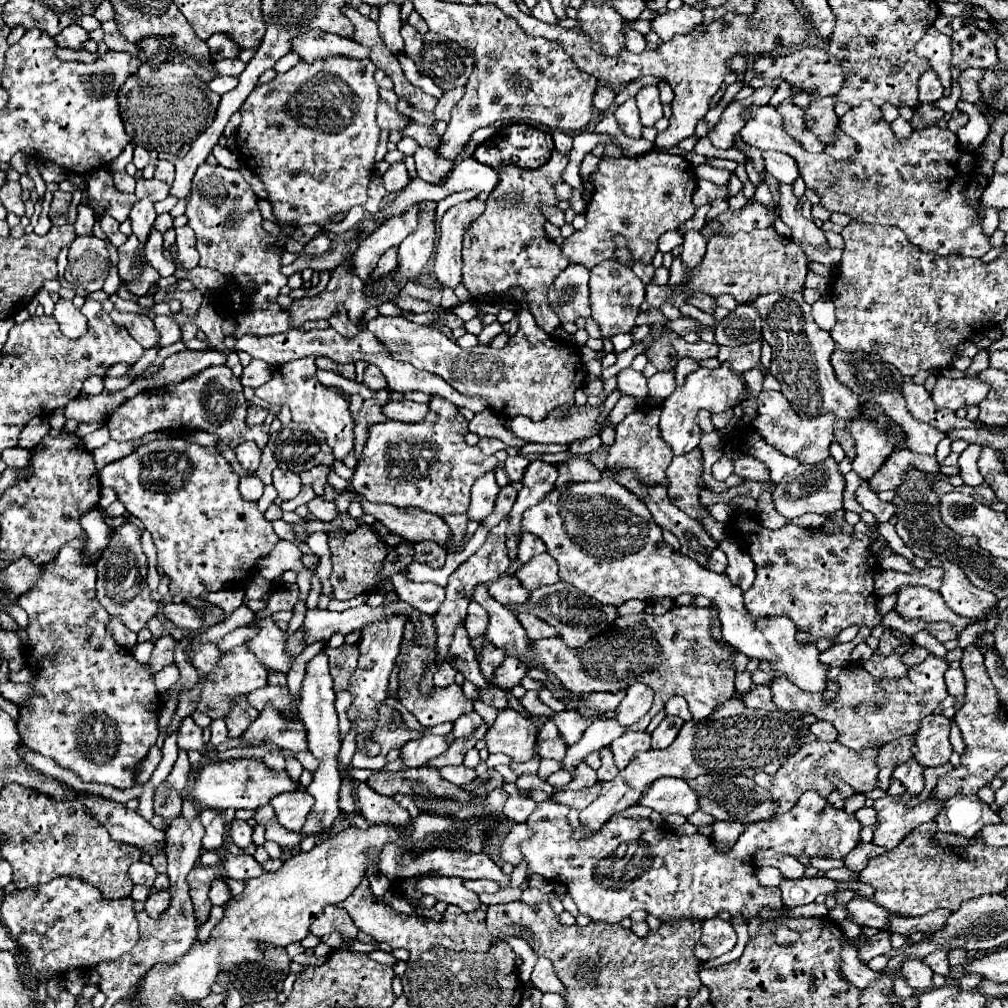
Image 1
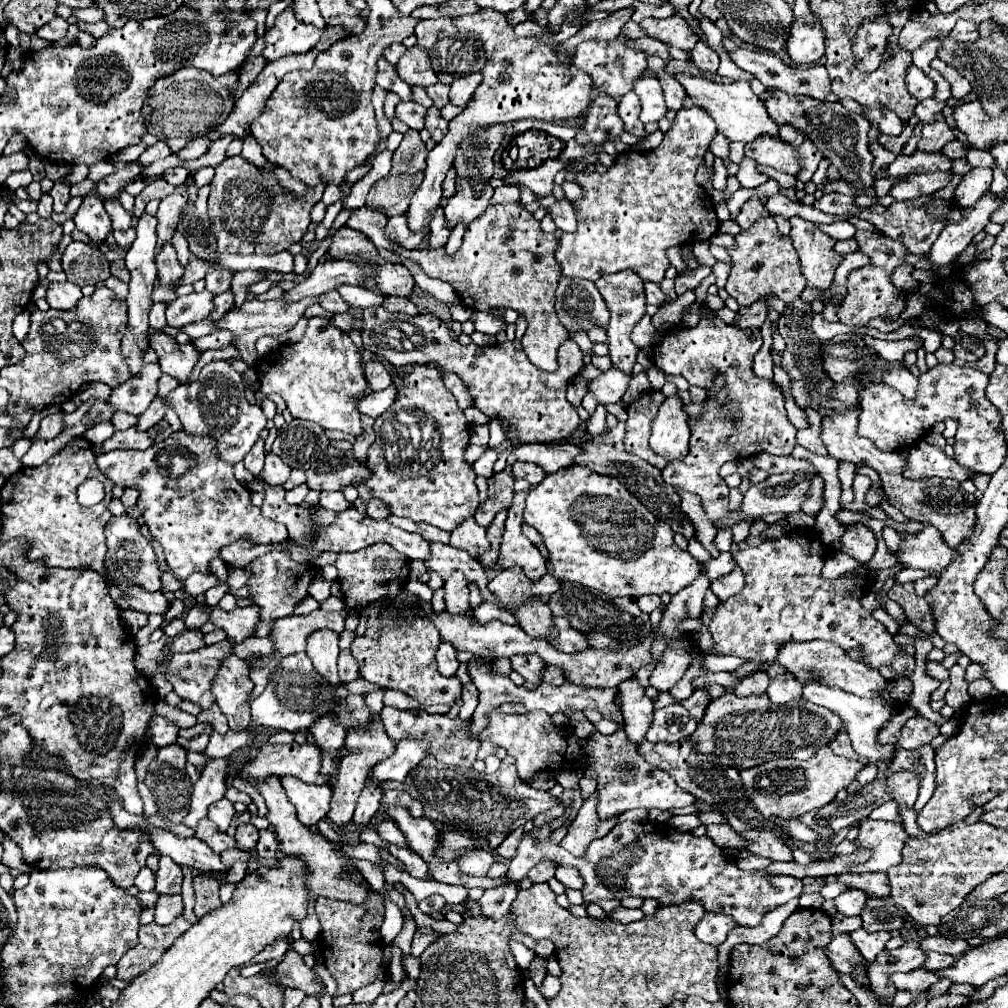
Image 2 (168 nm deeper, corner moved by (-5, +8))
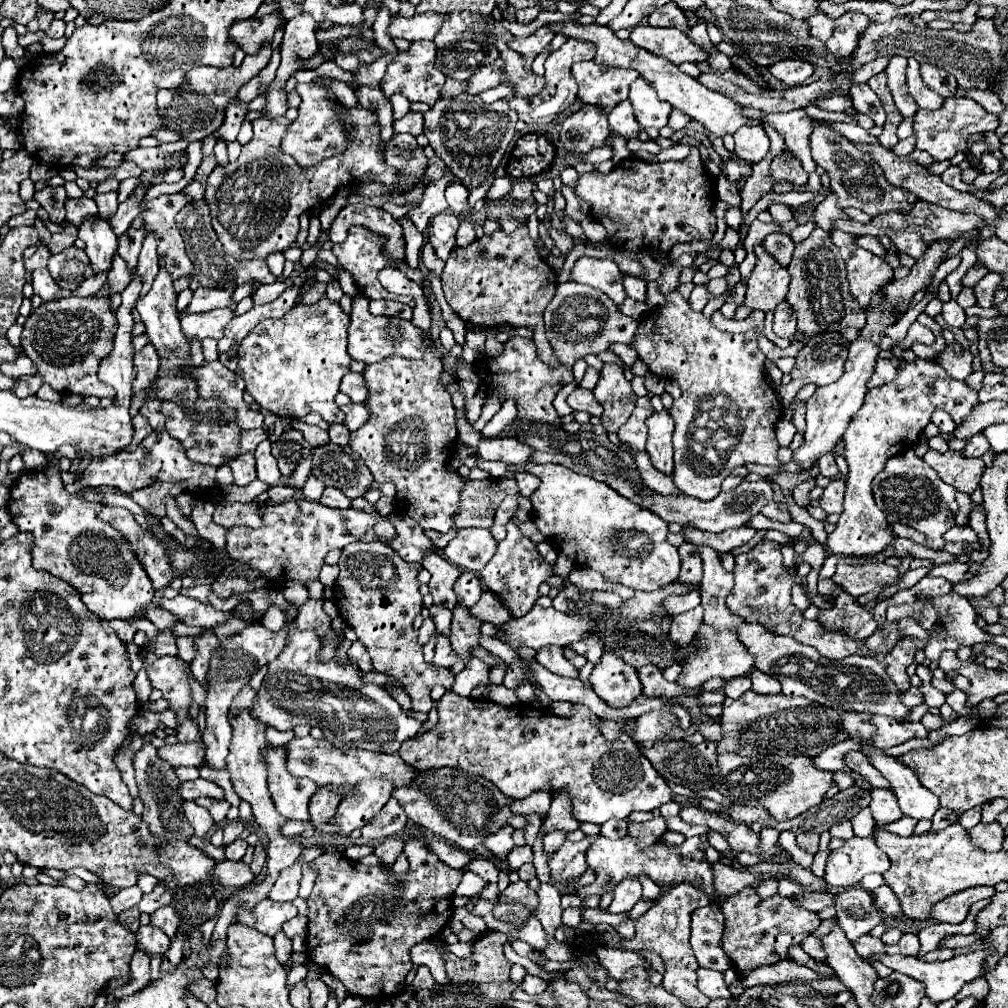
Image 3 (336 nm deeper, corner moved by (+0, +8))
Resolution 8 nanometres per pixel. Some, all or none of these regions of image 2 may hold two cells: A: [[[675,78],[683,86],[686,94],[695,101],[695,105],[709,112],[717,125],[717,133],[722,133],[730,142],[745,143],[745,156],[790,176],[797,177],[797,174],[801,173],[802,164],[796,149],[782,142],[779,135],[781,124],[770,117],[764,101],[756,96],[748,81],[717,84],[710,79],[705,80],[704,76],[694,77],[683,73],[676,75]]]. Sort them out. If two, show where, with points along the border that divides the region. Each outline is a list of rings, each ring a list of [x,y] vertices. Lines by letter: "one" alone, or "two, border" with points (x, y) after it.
A: two, border (780, 139), (761, 136), (745, 144)

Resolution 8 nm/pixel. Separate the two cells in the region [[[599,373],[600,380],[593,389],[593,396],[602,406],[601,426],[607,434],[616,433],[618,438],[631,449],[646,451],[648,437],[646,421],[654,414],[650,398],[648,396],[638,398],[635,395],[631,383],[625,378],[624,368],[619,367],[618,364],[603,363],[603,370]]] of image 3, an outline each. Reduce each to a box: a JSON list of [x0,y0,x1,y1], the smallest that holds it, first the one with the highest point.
[[593,363,637,434],[616,396,654,451]]

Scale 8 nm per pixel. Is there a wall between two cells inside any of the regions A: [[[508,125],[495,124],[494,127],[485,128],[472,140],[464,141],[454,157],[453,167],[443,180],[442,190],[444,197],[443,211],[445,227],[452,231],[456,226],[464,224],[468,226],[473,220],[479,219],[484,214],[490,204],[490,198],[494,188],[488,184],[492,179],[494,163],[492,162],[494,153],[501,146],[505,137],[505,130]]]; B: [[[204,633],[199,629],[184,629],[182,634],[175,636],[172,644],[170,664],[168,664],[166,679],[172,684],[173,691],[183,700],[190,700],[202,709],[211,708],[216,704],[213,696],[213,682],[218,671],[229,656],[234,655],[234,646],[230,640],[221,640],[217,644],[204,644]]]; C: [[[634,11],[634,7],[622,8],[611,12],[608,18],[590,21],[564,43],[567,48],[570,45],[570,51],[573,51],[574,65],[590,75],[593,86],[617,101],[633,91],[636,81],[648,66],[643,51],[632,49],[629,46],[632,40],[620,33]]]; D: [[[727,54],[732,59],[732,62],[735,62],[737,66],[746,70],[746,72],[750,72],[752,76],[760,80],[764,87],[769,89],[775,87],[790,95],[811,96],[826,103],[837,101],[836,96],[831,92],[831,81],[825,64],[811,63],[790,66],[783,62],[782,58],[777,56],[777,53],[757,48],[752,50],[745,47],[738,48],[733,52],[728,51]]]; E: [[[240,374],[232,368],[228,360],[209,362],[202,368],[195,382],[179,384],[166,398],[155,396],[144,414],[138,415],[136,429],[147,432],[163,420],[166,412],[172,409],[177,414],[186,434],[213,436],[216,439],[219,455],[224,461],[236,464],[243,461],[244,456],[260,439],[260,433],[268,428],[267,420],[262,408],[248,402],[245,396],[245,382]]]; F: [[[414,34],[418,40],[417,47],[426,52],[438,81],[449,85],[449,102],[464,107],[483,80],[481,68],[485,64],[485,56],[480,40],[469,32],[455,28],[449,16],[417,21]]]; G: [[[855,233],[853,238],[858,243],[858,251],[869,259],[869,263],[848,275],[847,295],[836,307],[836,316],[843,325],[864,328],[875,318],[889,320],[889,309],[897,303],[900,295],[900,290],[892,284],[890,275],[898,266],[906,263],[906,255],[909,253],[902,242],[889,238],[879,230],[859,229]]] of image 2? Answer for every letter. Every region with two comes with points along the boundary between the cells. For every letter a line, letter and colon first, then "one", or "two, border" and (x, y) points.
A: two, border (453, 166), (456, 173), (454, 192), (446, 200)
B: two, border (206, 646), (204, 645), (194, 651), (171, 653)
C: two, border (620, 34), (618, 33), (614, 37), (606, 39), (587, 38), (582, 40), (572, 50)
D: one
E: one
F: two, border (480, 72), (476, 71), (462, 77), (457, 77), (448, 84)
G: one

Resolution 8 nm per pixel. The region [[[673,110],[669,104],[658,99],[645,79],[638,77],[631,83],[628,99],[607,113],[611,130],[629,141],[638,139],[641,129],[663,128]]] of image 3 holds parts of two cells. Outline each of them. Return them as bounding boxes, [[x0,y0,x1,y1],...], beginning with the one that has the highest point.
[[628,77,674,129],[607,99,642,141]]

